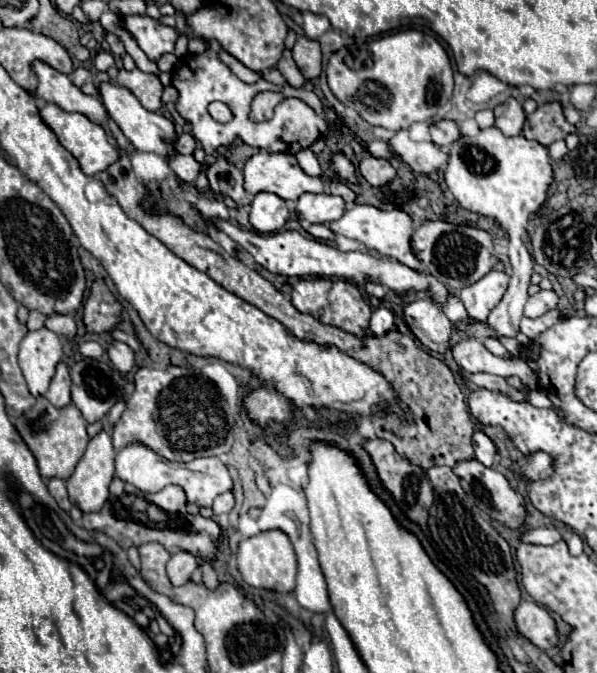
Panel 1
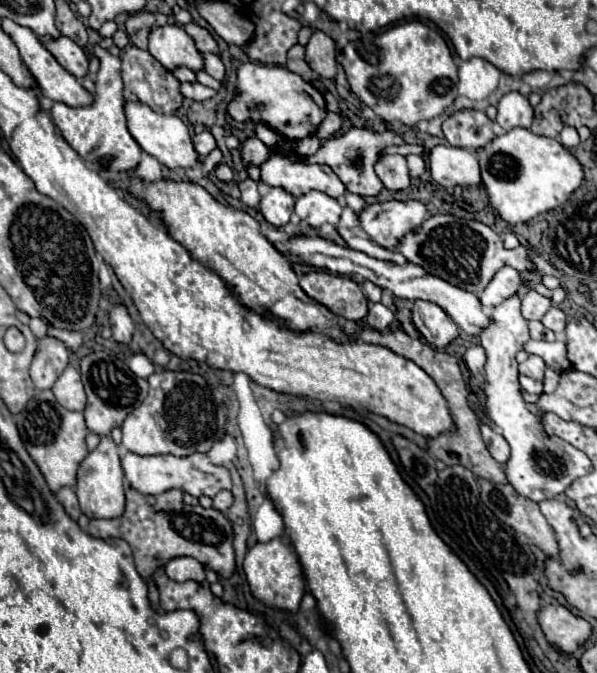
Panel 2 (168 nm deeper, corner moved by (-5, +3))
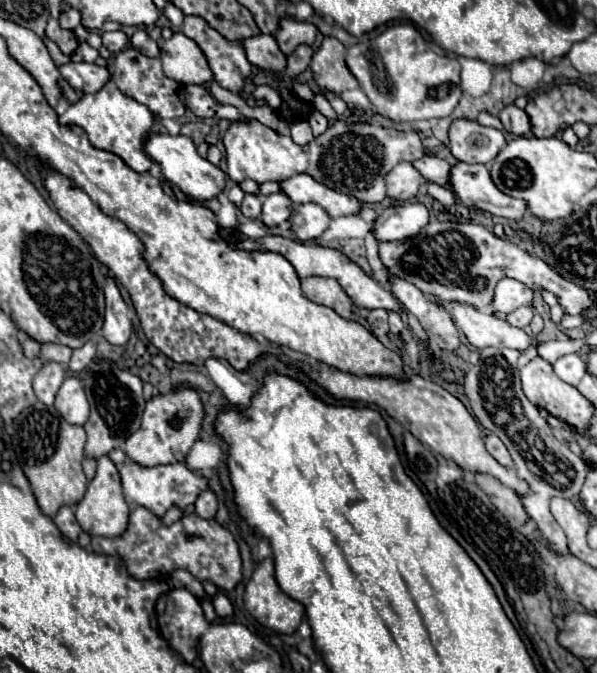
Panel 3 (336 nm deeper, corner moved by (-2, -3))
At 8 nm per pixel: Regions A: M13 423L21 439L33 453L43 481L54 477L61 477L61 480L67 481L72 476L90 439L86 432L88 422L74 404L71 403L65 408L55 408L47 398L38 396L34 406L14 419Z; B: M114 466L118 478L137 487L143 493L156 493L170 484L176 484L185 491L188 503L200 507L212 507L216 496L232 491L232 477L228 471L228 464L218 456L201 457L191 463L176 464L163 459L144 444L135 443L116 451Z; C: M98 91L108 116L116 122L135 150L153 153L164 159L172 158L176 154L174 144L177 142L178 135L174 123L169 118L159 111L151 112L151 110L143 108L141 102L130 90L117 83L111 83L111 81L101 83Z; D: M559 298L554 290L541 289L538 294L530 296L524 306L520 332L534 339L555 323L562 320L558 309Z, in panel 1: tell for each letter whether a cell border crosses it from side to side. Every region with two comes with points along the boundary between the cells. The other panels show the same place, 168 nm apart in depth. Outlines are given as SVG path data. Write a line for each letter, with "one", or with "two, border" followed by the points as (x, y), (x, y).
A: one
B: one
C: one
D: two, border (557, 309), (553, 308), (536, 318), (524, 317)

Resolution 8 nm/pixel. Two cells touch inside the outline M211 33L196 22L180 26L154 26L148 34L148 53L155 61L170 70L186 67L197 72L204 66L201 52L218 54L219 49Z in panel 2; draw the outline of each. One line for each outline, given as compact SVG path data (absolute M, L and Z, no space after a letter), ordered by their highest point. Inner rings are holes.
M196 22L185 25L183 28L186 34L194 40L195 47L198 51L218 54L219 49L216 44L217 42L206 28L202 28L202 26Z
M177 24L154 26L148 34L147 50L170 72L175 67L186 67L197 72L204 66L202 54L196 49L194 40L186 34L183 26Z

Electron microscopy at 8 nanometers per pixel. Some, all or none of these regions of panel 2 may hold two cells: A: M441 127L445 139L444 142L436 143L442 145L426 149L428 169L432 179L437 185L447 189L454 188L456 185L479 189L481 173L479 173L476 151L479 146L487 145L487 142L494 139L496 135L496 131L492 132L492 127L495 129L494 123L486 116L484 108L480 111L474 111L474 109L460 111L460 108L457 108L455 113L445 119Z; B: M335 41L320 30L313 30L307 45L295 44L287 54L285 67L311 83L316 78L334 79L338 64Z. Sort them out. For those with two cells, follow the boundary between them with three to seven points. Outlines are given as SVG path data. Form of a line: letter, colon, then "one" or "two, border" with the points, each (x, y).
A: two, border (443, 142), (453, 146), (468, 147), (475, 151)
B: two, border (305, 47), (305, 62), (316, 77)

